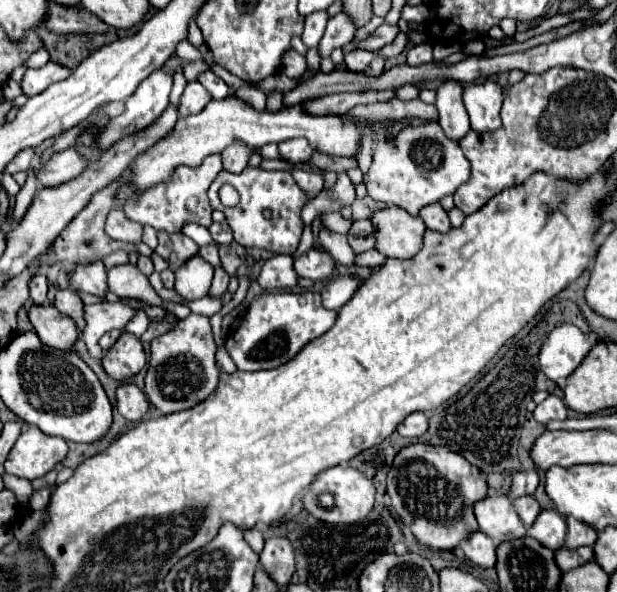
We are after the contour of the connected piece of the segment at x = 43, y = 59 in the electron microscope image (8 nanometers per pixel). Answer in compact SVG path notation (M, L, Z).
M41 48L32 53L30 57L23 63L26 68L40 68L50 60L50 55L45 48Z

